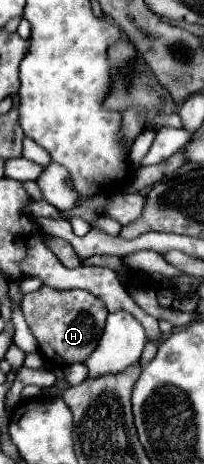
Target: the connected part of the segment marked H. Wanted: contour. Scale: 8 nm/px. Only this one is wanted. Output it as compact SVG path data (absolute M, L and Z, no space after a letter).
M42 286L22 298L22 314L40 344L40 354L52 366L68 366L92 354L104 332L108 310L86 290L54 290Z

